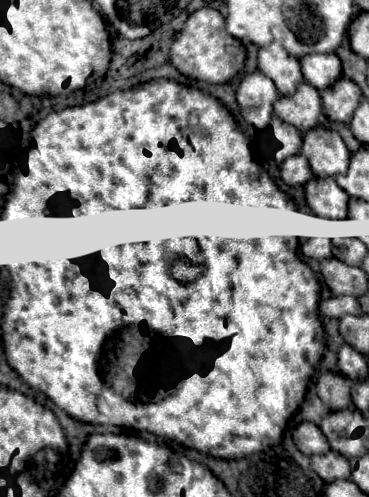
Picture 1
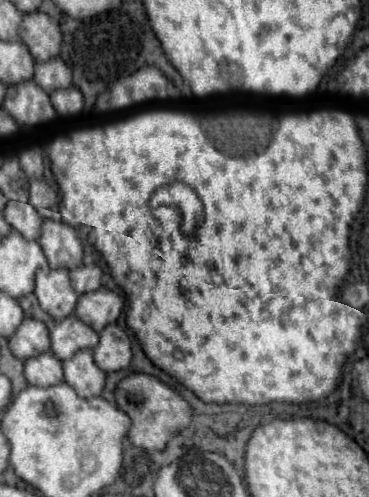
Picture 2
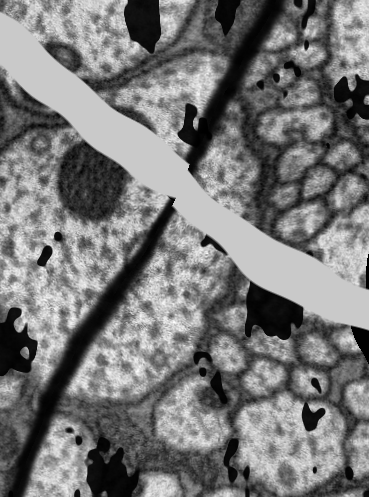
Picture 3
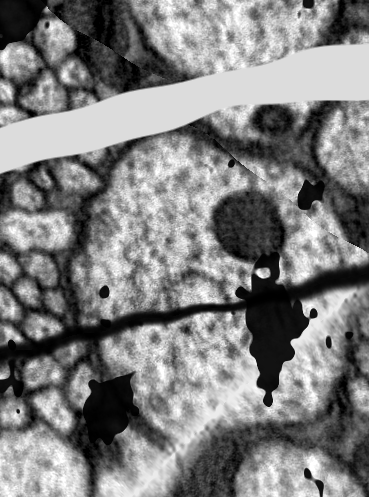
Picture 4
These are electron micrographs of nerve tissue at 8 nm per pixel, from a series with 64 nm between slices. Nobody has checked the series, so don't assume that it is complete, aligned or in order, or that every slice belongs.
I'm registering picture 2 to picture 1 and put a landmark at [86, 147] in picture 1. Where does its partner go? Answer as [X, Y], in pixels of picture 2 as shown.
[289, 348]

